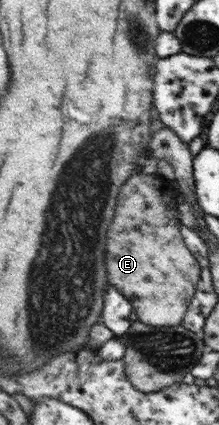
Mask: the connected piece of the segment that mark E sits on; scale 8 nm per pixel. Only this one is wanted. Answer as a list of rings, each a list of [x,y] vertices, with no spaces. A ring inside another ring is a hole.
[[[158,174],[131,176],[132,181],[119,189],[114,221],[108,231],[108,281],[127,297],[142,324],[181,326],[196,291],[201,267],[183,240],[177,209],[180,195],[172,181]]]

